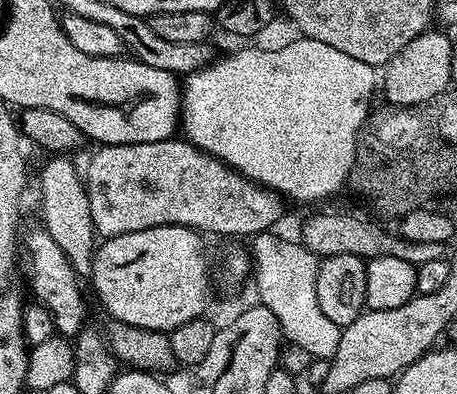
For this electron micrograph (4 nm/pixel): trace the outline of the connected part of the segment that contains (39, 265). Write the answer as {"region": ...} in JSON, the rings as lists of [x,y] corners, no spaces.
{"region":[[[42,228],[26,231],[21,242],[22,249],[27,252],[27,282],[31,285],[31,294],[38,305],[50,312],[56,331],[63,336],[74,336],[84,329],[87,318],[87,302],[83,299],[83,290],[79,287],[80,279],[75,269],[69,264],[65,252],[49,236],[49,232]]]}

